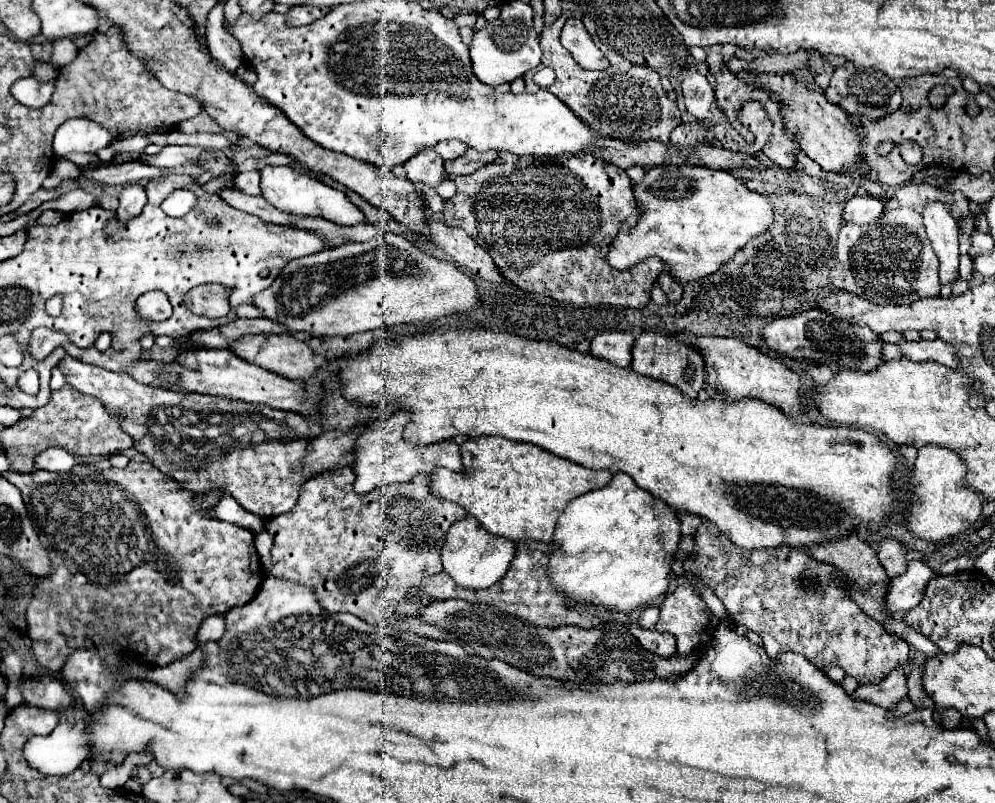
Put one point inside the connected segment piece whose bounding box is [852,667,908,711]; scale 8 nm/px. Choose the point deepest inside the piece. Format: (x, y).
(892, 690)

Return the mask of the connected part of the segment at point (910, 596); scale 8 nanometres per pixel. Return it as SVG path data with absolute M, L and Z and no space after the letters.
M910 561L906 573L890 577L886 591L886 609L888 611L914 609L922 601L924 589L934 575L936 573L928 569L922 561Z

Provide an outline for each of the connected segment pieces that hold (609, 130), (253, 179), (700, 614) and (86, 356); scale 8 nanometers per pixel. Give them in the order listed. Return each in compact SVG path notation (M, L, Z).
M566 12L558 17L552 25L544 27L540 37L542 47L541 64L524 75L526 91L536 93L538 85L532 79L535 70L543 67L552 67L556 71L554 85L548 87L552 95L556 95L566 107L570 107L590 129L628 143L644 143L644 141L662 141L668 143L670 133L680 125L680 111L674 101L666 97L666 91L660 85L660 75L652 69L632 65L626 59L622 59L618 53L614 53L610 47L600 43L596 34L595 23L588 16L582 17L582 22L588 33L592 35L594 43L600 48L608 59L610 67L604 71L586 71L582 69L572 55L560 45L560 29L564 21L571 17L571 12Z
M258 171L238 173L236 175L236 187L240 191L244 191L246 195L262 195L260 193L260 173Z
M682 575L678 577L678 587L674 593L670 593L664 603L660 605L660 621L656 623L658 631L668 631L678 641L678 655L690 655L700 647L702 635L710 635L718 625L718 619L710 613L706 603L700 599L700 595L692 589L692 583Z
M140 341L138 343L132 343L132 347L128 347L124 351L114 351L112 347L106 349L106 351L98 351L96 347L80 349L80 347L72 345L72 343L68 343L64 349L66 349L68 355L72 355L72 357L84 361L84 363L100 365L104 369L112 369L112 371L120 371L120 373L124 373L130 367L130 363L140 361L138 357L140 357L140 351L142 351Z

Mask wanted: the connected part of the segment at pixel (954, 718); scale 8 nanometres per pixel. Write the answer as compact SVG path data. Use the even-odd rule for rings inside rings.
M948 709L942 713L942 725L948 727L948 729L956 729L962 721L962 715L956 711L956 709Z

